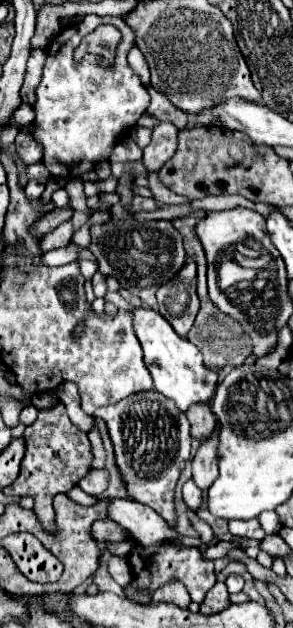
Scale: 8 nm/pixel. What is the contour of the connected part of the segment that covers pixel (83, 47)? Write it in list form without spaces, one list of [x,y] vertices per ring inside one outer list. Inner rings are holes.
[[[98,26],[76,48],[76,62],[82,62],[86,54],[96,54],[100,56],[102,66],[112,66],[120,40],[122,40],[122,34],[114,26]]]

